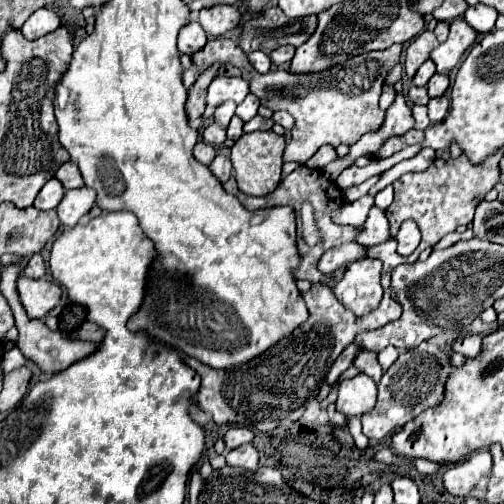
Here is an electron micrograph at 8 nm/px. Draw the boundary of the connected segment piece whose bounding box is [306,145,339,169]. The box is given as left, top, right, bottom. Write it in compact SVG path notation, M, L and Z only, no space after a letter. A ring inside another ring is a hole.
M325 145L322 146L312 158L306 161L306 166L309 168L321 169L338 158L339 156L335 149L332 146Z

